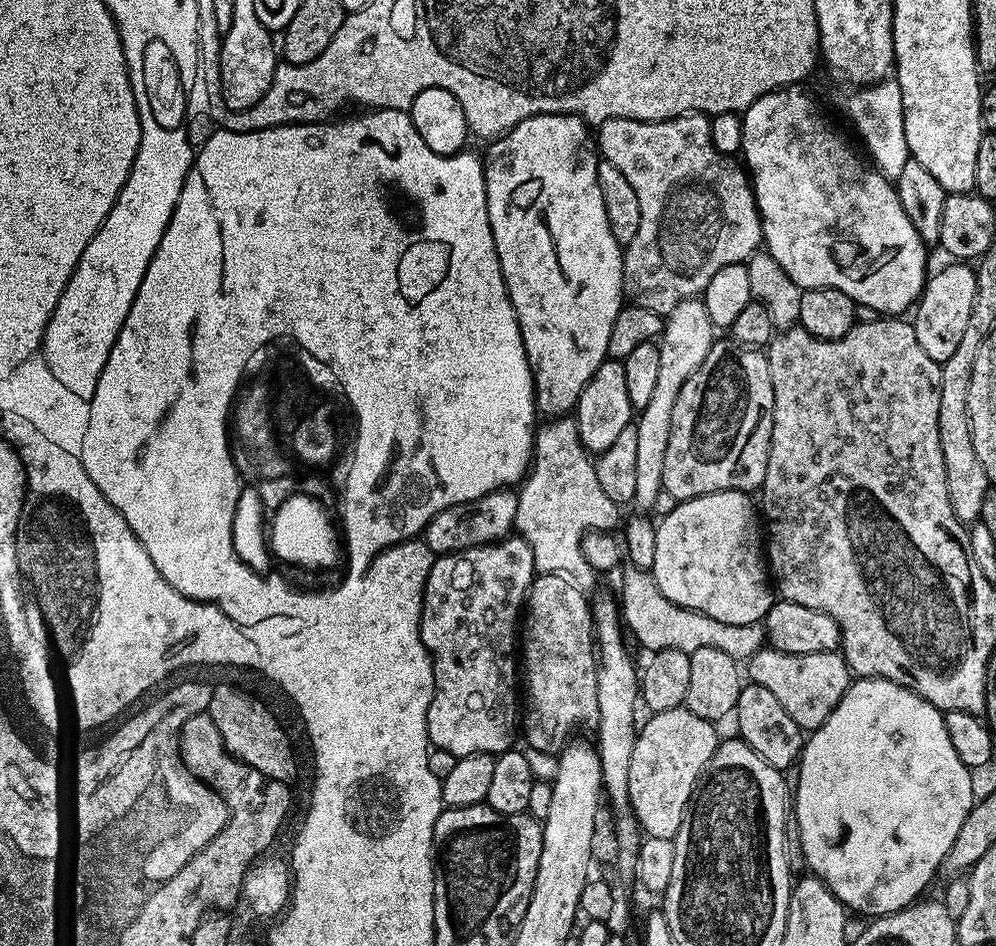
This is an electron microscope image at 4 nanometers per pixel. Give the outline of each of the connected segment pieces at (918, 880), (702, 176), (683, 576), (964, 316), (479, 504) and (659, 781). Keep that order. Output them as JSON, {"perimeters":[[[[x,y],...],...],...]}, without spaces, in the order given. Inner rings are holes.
{"perimeters":[[[[877,676],[853,679],[846,694],[842,694],[842,702],[834,706],[830,718],[826,718],[826,722],[822,722],[822,726],[805,739],[804,751],[800,753],[798,763],[800,777],[794,790],[794,827],[800,832],[800,849],[804,852],[805,865],[824,881],[824,885],[839,898],[845,909],[864,918],[889,916],[890,913],[901,912],[909,904],[919,901],[922,896],[920,891],[931,882],[935,872],[941,871],[946,854],[950,846],[954,846],[954,838],[958,838],[958,830],[962,830],[962,822],[966,822],[966,814],[970,814],[974,803],[973,773],[954,751],[950,734],[946,734],[944,713],[910,689],[903,688],[901,684]]],[[[690,112],[686,116],[676,116],[672,120],[631,120],[630,118],[610,118],[598,126],[594,139],[598,152],[603,159],[610,162],[634,186],[634,194],[638,194],[638,207],[642,209],[642,219],[638,225],[638,234],[623,249],[624,254],[624,291],[627,299],[638,306],[646,306],[646,310],[654,310],[662,317],[667,317],[678,302],[699,297],[706,286],[710,286],[710,278],[722,270],[722,266],[743,264],[762,244],[762,225],[760,211],[756,205],[756,196],[752,193],[752,182],[749,173],[733,157],[722,154],[710,142],[710,119],[705,113]]],[[[711,492],[692,500],[681,500],[670,514],[659,517],[650,571],[658,590],[662,590],[670,602],[706,614],[723,624],[759,624],[763,621],[774,603],[774,584],[762,547],[762,528],[756,525],[758,508],[752,505],[752,499],[747,492]]],[[[948,262],[945,268],[935,272],[936,269],[925,279],[924,290],[914,308],[916,317],[911,323],[922,350],[926,350],[927,356],[934,358],[934,362],[944,364],[954,355],[958,342],[962,342],[966,322],[970,322],[970,310],[974,310],[976,273],[964,262]]],[[[511,487],[496,488],[482,498],[474,498],[470,502],[462,502],[458,506],[450,506],[442,510],[424,527],[422,539],[430,546],[433,554],[445,552],[461,552],[474,546],[492,544],[502,540],[516,527],[518,514],[518,498]]],[[[686,706],[653,712],[648,718],[639,725],[634,754],[630,754],[630,806],[644,836],[670,840],[678,834],[698,781],[714,754],[717,725],[698,718]]]]}

